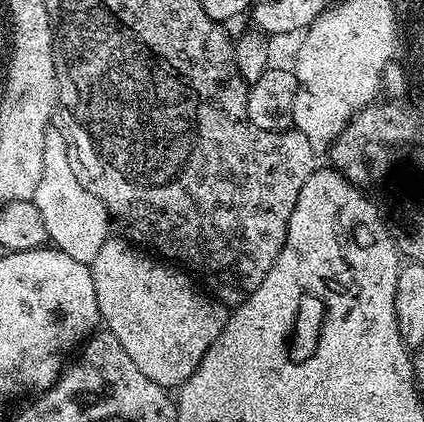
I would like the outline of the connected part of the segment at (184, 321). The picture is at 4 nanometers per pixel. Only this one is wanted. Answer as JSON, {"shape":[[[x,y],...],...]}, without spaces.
{"shape":[[[120,236],[106,239],[91,263],[91,269],[104,329],[109,330],[119,344],[123,344],[127,356],[135,360],[143,376],[166,388],[180,387],[193,375],[195,368],[199,368],[207,348],[211,348],[219,332],[223,332],[230,311],[208,293],[200,289],[197,291],[193,287],[194,279],[188,273],[150,256],[144,249],[126,242]]]}

